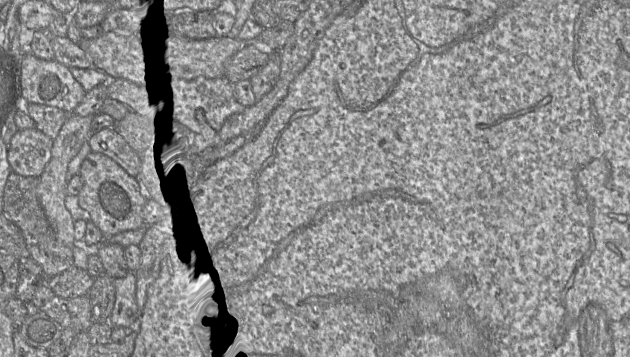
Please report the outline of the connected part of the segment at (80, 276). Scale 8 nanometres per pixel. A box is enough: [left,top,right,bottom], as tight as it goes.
[47,265,95,299]

